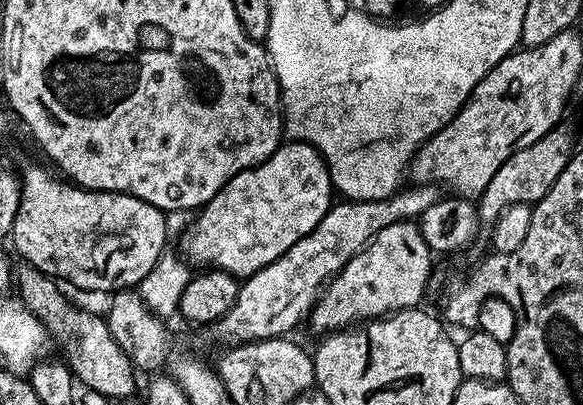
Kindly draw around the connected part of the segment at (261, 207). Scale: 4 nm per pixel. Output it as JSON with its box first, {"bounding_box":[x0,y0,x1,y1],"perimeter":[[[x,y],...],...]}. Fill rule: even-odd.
{"bounding_box":[182,142,332,277],"perimeter":[[[283,142],[260,165],[236,173],[236,177],[232,177],[232,181],[228,181],[224,189],[220,189],[220,193],[216,193],[216,197],[212,197],[212,201],[197,212],[198,224],[195,227],[193,224],[184,235],[186,240],[182,247],[186,250],[185,258],[191,264],[210,263],[206,265],[239,277],[252,276],[288,253],[288,249],[292,249],[292,245],[296,245],[300,237],[316,229],[316,225],[331,209],[330,195],[332,196],[330,169],[326,166],[322,152],[310,143]]]}

